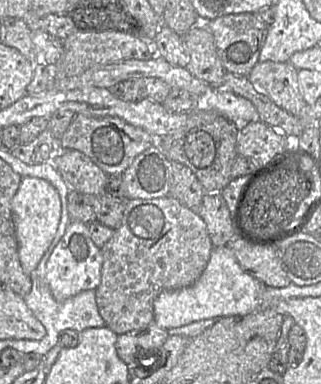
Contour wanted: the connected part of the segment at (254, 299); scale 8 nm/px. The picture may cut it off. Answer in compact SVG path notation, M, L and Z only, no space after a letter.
M229 246L213 247L205 270L194 284L163 291L155 298L154 322L169 330L199 320L249 314L263 308L264 287L241 268Z

